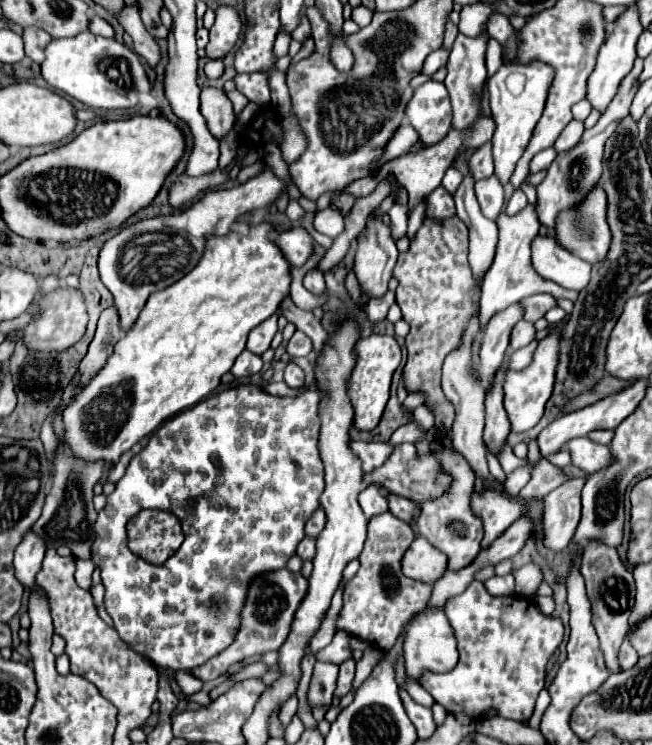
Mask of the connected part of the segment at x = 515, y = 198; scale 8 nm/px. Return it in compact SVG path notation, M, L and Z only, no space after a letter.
M517 188L517 190L513 192L513 196L511 196L511 200L509 200L509 204L507 204L505 212L507 212L509 216L513 216L513 214L517 214L519 210L523 210L523 208L525 208L525 204L527 204L527 198L525 198L525 194Z

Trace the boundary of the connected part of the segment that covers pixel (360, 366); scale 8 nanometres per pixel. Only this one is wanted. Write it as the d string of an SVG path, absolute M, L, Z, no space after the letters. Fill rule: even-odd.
M371 334L367 338L361 338L355 346L357 350L357 364L351 372L347 392L351 396L351 404L355 408L355 428L359 430L373 430L381 414L385 410L385 404L389 400L389 386L391 386L391 376L401 364L401 348L393 336L385 334Z

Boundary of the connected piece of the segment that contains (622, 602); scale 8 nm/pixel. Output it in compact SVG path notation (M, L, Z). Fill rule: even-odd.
M589 542L583 552L581 574L585 576L587 596L593 604L593 626L601 640L607 668L611 672L621 672L617 664L617 648L621 646L621 640L627 632L627 618L629 618L629 610L633 608L633 598L635 598L635 582L633 582L631 568L619 560L615 548L605 546L603 542Z

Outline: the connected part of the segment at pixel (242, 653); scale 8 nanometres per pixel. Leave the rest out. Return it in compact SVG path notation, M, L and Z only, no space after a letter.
M289 570L269 572L269 574L261 574L259 578L255 578L249 588L245 608L241 612L241 628L237 632L235 642L227 650L217 654L213 660L209 660L205 666L195 668L191 674L203 682L215 680L217 676L225 674L229 670L229 666L241 662L241 658L249 658L255 654L265 654L269 650L281 648L291 632L291 622L295 618L295 612L297 612L301 600L305 598L307 590L309 590L307 578L303 578L301 574L293 574Z

